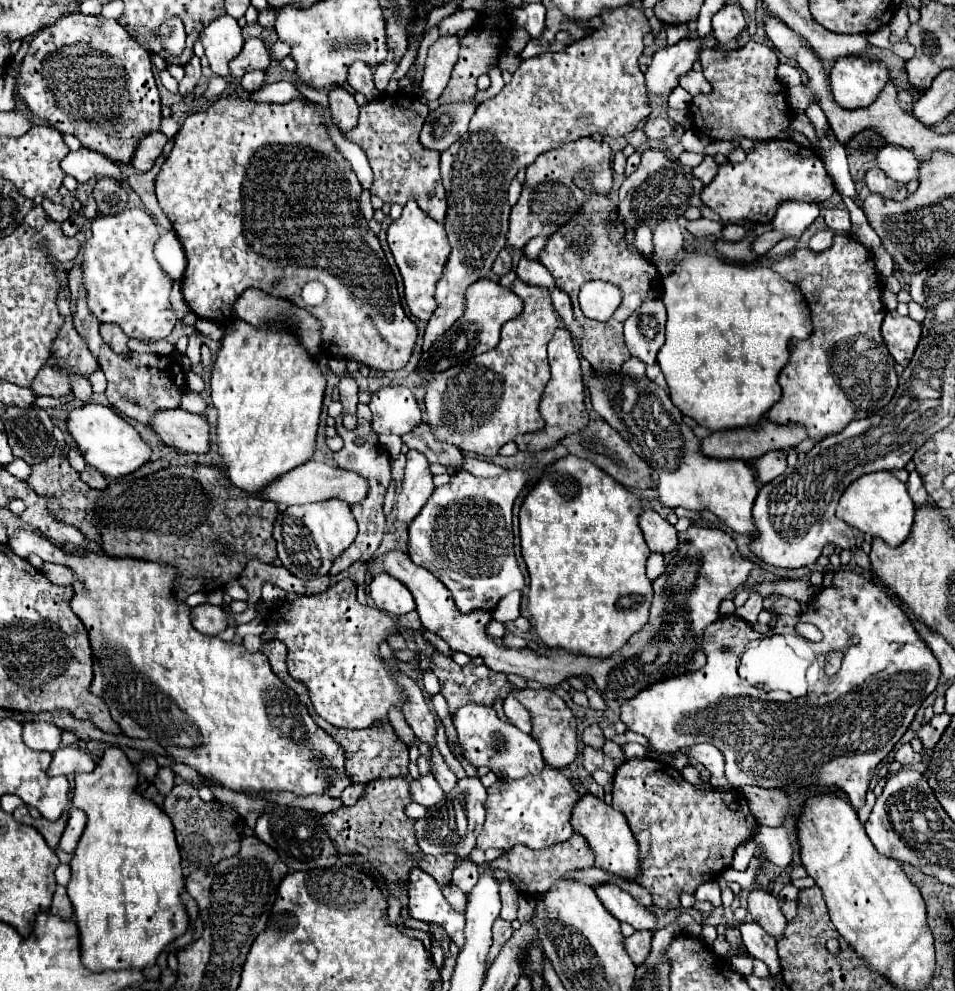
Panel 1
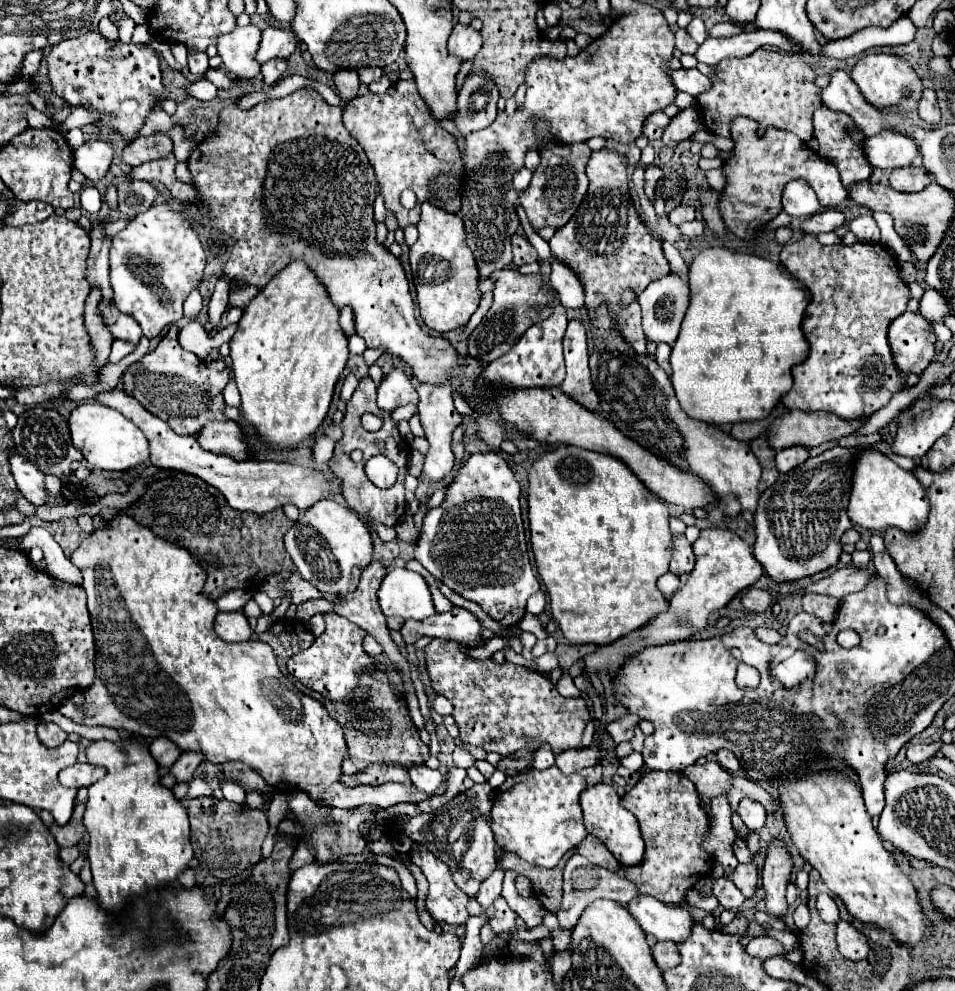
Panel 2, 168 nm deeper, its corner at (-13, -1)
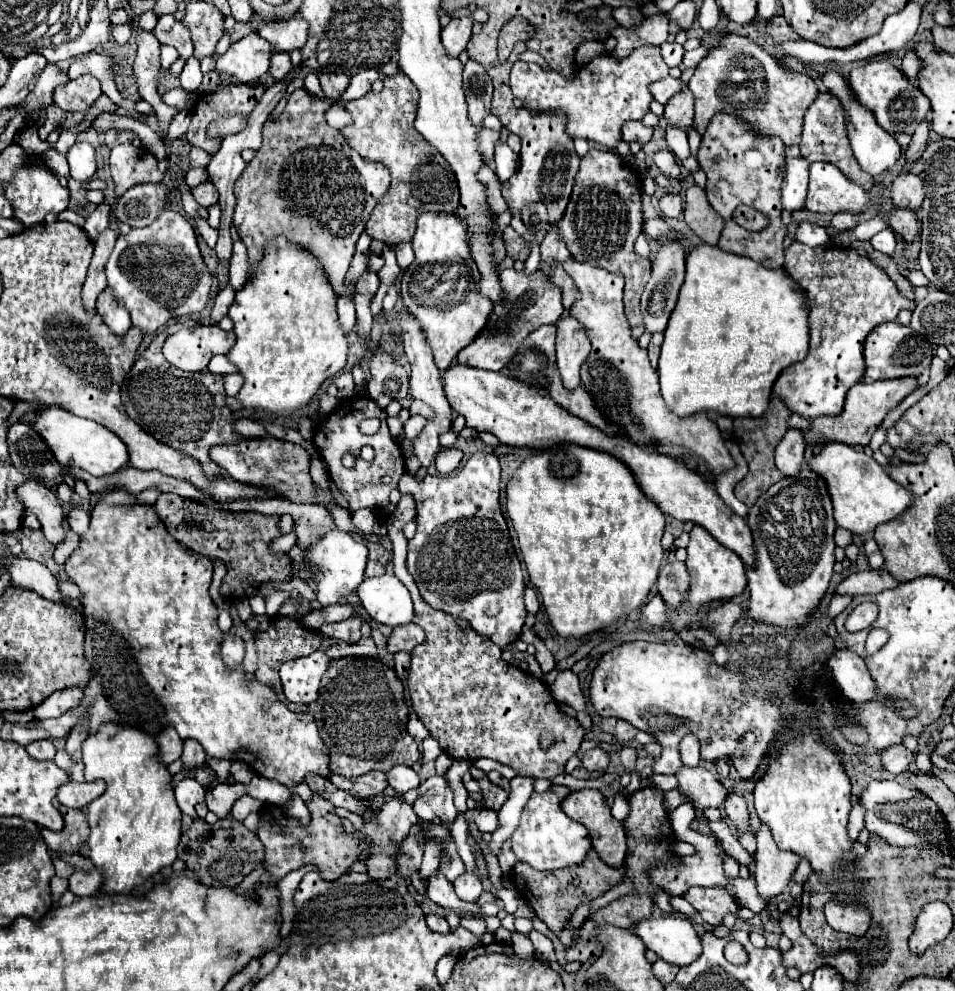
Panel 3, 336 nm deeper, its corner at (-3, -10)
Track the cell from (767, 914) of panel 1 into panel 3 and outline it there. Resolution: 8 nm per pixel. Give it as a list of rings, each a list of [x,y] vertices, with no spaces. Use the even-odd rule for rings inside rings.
[[[762,824],[758,828],[756,844],[758,844],[758,850],[754,854],[756,888],[758,888],[758,894],[770,902],[786,890],[786,886],[802,858],[798,858],[794,852],[780,850],[766,824]]]

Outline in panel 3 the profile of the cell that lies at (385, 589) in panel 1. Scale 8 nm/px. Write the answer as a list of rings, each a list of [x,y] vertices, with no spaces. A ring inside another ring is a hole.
[[[394,574],[366,578],[356,592],[366,614],[378,624],[396,628],[412,622],[414,610],[410,592]]]

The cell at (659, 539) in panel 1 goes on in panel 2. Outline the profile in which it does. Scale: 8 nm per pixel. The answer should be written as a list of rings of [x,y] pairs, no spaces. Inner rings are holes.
[[[674,537],[674,557],[670,561],[670,571],[680,577],[692,573],[692,569],[694,569],[692,545],[688,543],[686,537]]]

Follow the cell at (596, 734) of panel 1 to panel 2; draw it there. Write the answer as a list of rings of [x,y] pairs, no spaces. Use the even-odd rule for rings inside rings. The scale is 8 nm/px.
[[[626,713],[622,719],[618,719],[618,721],[610,723],[610,725],[606,727],[606,731],[608,731],[608,735],[612,735],[612,737],[614,737],[614,741],[616,741],[616,743],[630,741],[630,739],[634,737],[634,727],[636,727],[640,721],[642,721],[640,717],[632,715],[632,713]]]

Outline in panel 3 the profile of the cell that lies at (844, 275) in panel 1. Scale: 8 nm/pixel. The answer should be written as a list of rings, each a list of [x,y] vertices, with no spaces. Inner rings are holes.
[[[796,242],[786,250],[784,268],[800,284],[810,302],[810,350],[802,362],[786,368],[778,376],[774,396],[778,396],[792,412],[808,420],[818,416],[838,416],[844,408],[846,392],[864,378],[866,336],[878,324],[896,320],[900,310],[914,310],[916,302],[904,298],[888,274],[872,264],[870,258],[858,256],[850,248],[810,248]]]

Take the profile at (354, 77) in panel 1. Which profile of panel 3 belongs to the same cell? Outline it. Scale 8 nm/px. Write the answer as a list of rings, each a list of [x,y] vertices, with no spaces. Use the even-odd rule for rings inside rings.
[[[360,70],[354,78],[352,78],[352,82],[350,82],[350,86],[346,88],[346,92],[342,94],[342,102],[348,102],[348,100],[356,100],[356,98],[362,98],[366,92],[370,92],[370,86],[372,86],[372,82],[376,82],[378,80],[378,72],[376,70]]]

